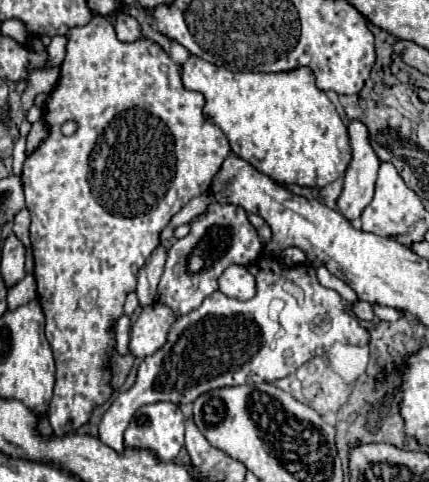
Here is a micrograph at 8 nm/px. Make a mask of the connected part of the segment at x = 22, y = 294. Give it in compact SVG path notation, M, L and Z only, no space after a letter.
M25 276L21 282L11 286L7 290L7 310L15 310L17 306L23 306L35 298L35 278Z

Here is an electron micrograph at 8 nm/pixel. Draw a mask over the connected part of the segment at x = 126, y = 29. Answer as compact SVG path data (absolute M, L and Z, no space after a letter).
M127 12L117 14L115 30L117 30L117 38L123 40L123 42L135 42L135 40L141 38L141 30L139 30L137 20Z

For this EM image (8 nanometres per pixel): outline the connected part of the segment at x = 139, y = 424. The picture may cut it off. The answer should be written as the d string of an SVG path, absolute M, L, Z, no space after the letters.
M155 402L141 406L133 416L129 428L125 430L125 448L149 450L157 456L157 460L171 462L183 448L183 436L185 436L185 416L181 408L173 402Z

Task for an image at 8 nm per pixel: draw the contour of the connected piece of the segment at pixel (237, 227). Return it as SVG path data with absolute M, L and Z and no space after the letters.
M209 204L207 210L189 222L191 230L167 252L165 270L157 288L157 302L171 308L173 316L183 316L201 306L217 290L219 274L231 264L251 264L251 246L263 246L247 212L235 204Z

